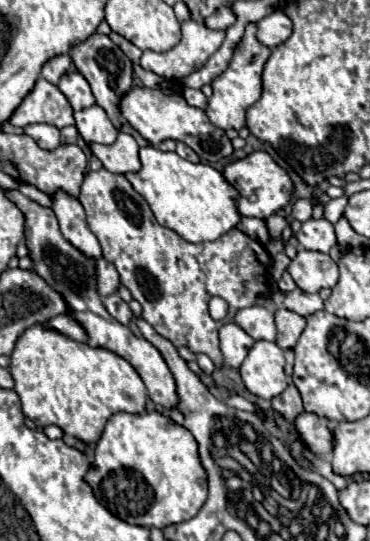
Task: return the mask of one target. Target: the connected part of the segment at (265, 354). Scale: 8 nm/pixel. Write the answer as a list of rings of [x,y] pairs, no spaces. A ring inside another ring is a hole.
[[[255,342],[241,364],[241,378],[247,390],[259,398],[271,400],[279,396],[289,386],[283,350],[275,342]]]

